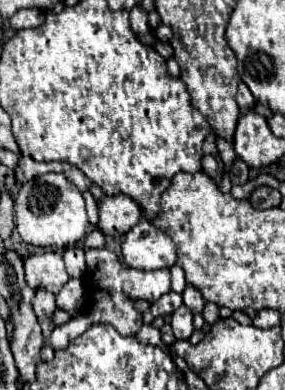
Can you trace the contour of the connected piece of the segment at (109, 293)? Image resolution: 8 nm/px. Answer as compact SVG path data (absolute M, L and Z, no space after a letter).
M90 248L86 250L86 264L88 264L88 272L84 276L84 282L88 286L90 292L90 310L80 314L78 318L72 318L70 322L56 326L52 330L52 336L48 340L48 344L54 350L64 350L68 348L68 344L78 338L80 334L84 334L90 326L94 324L112 324L120 334L124 336L134 336L140 328L142 328L142 314L134 308L134 300L144 298L148 302L156 302L162 294L170 292L170 270L162 268L162 270L134 270L134 268L126 268L120 264L118 256L106 248Z

